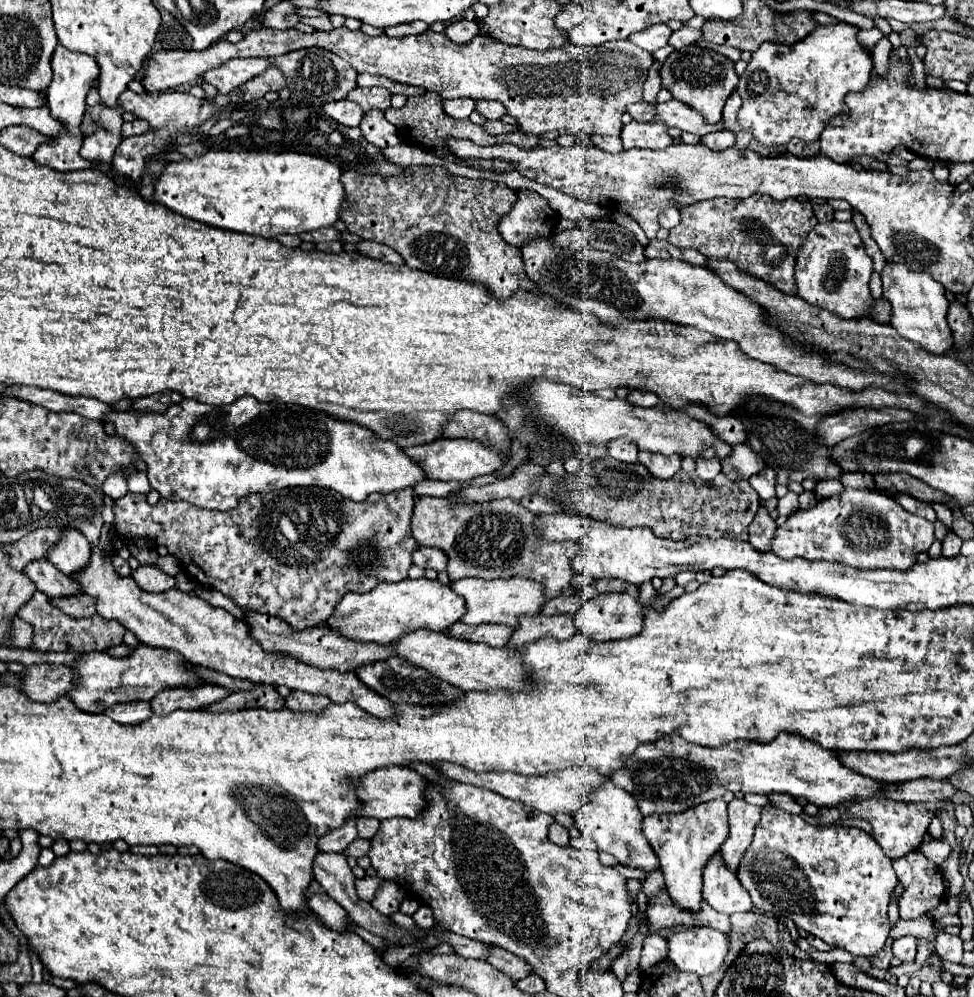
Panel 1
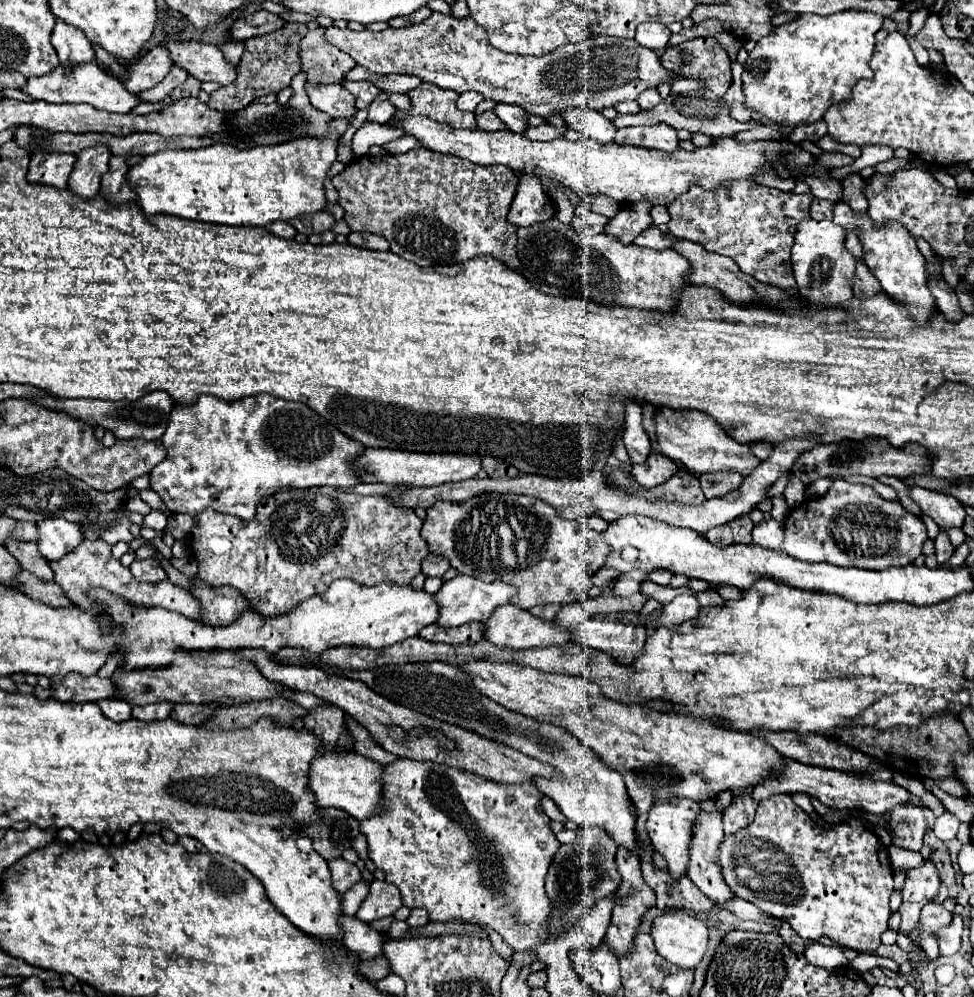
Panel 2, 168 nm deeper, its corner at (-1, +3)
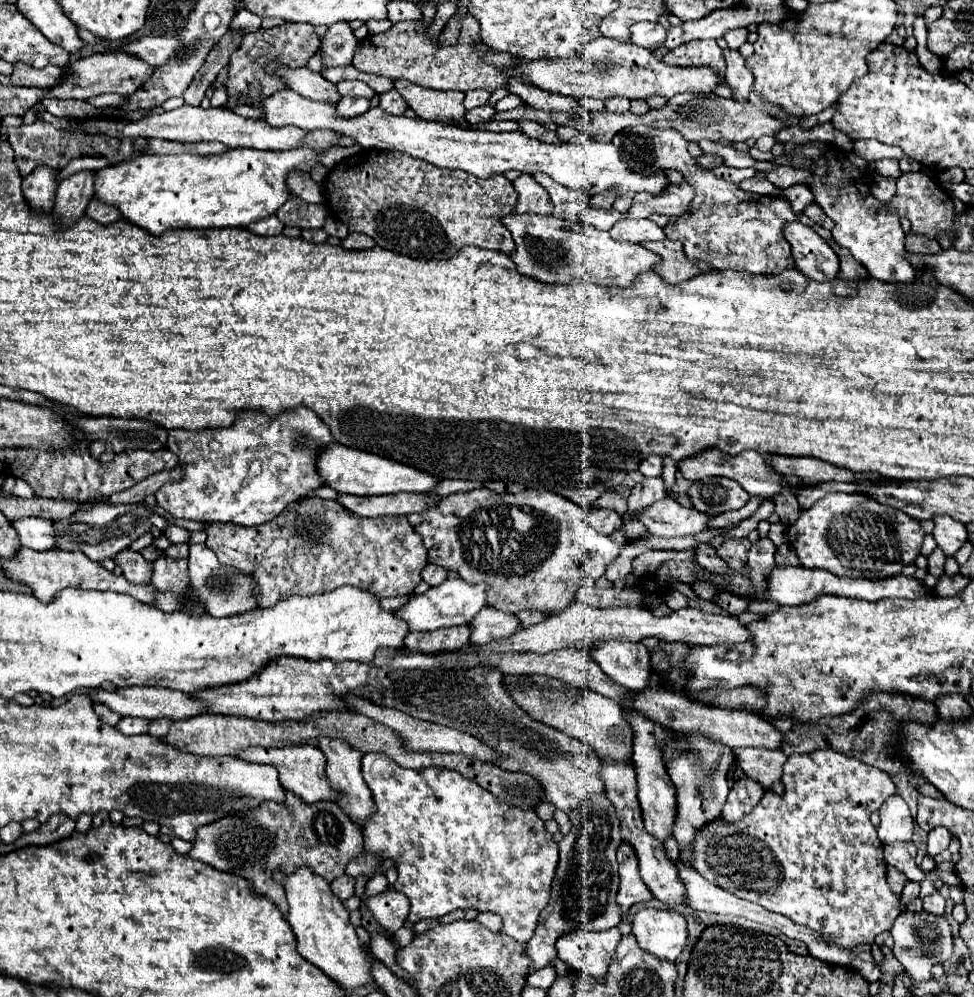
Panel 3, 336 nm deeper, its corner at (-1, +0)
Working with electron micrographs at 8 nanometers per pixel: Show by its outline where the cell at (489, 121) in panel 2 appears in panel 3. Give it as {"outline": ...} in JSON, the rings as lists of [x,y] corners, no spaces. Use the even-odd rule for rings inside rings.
{"outline":[[[478,106],[470,112],[466,112],[466,120],[476,126],[476,124],[484,124],[484,122],[494,120],[494,114],[496,114],[496,110],[492,106]]]}

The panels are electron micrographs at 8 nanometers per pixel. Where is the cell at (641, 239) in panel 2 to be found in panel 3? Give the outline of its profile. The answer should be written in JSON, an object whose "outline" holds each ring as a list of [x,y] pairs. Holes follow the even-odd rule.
{"outline":[[[630,218],[618,220],[612,226],[610,236],[614,240],[632,242],[632,244],[642,244],[644,240],[664,240],[666,238],[664,230],[660,226],[656,226],[654,222],[650,222],[650,220],[630,220]]]}

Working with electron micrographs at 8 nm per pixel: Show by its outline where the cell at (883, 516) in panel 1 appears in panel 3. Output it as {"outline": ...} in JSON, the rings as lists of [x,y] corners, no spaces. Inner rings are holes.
{"outline":[[[830,492],[828,496],[820,498],[812,508],[802,510],[800,518],[788,528],[788,540],[794,552],[800,558],[804,568],[822,568],[836,576],[848,578],[888,578],[900,574],[904,566],[912,564],[922,548],[924,530],[920,522],[908,518],[902,510],[892,510],[874,498],[864,498],[864,494],[844,494],[844,492]]]}

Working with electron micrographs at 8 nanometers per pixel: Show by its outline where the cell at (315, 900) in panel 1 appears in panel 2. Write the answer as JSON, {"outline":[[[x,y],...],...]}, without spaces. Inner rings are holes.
{"outline":[[[342,917],[340,919],[342,931],[344,931],[344,945],[360,959],[360,961],[368,961],[368,959],[376,959],[378,955],[382,955],[382,945],[384,945],[384,937],[370,929],[370,925],[362,923],[360,919],[354,917]]]}

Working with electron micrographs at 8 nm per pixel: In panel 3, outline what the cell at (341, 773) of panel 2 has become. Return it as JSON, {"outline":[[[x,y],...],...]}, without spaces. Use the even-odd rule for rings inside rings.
{"outline":[[[294,744],[286,748],[284,746],[282,748],[248,748],[248,750],[242,750],[240,758],[248,762],[258,762],[258,764],[272,764],[280,772],[280,782],[284,784],[284,788],[300,796],[306,804],[314,804],[320,800],[332,800],[332,802],[340,800],[340,792],[332,790],[326,778],[326,760],[318,746]]]}

